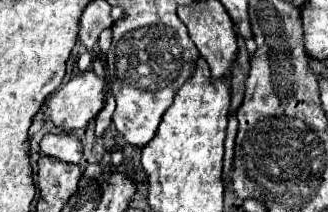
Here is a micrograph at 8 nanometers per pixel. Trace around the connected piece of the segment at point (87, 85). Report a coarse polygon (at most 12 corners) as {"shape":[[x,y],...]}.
{"shape":[[93,71],[67,81],[47,115],[65,133],[87,127],[103,107]]}

